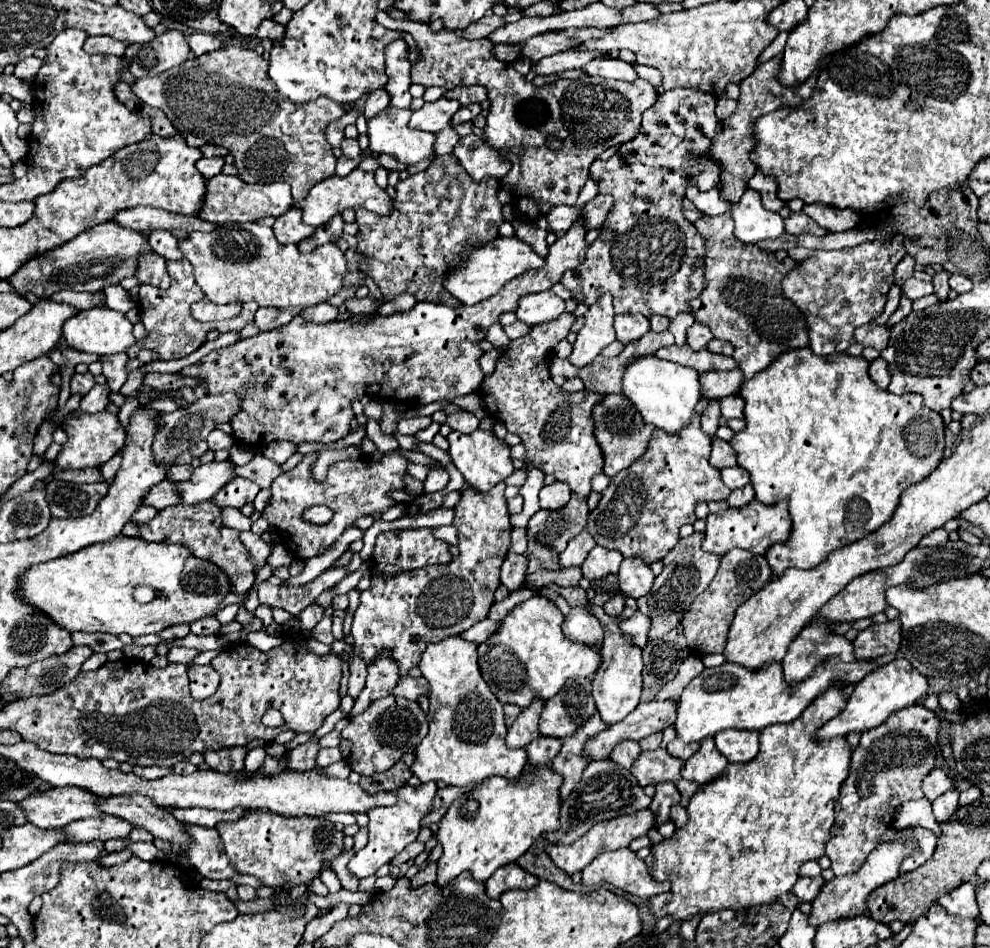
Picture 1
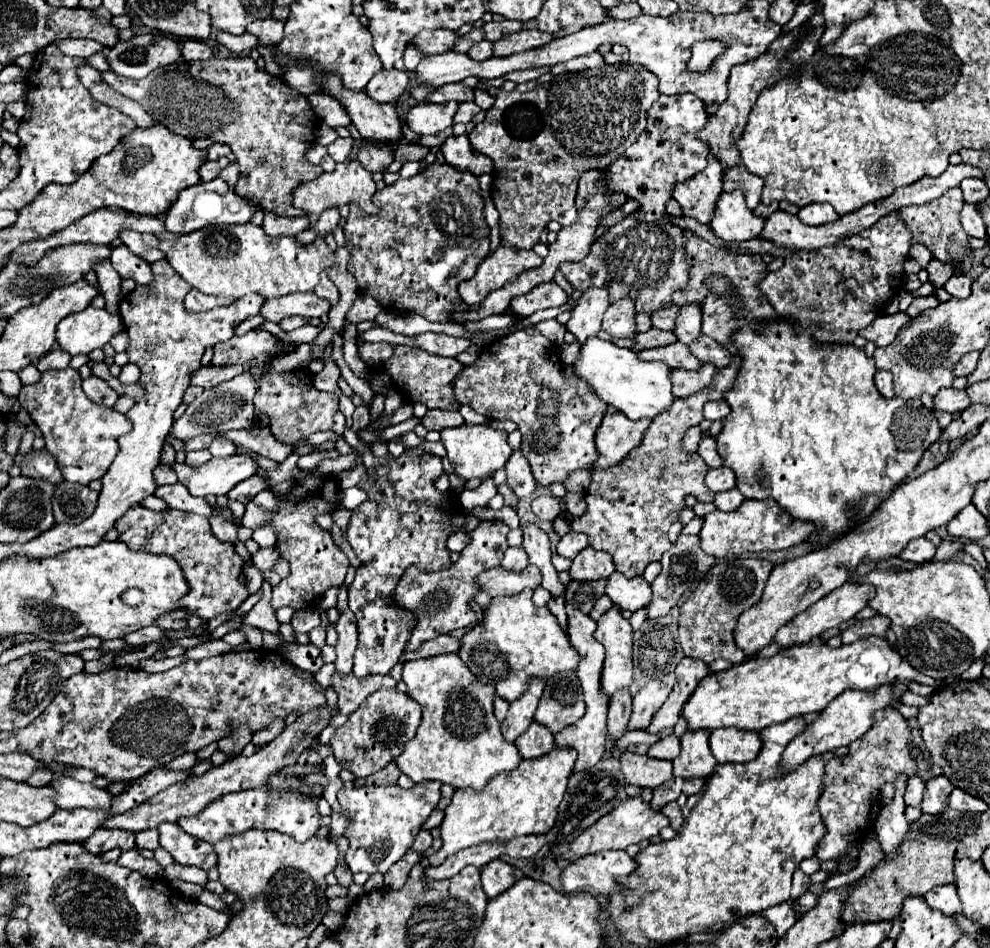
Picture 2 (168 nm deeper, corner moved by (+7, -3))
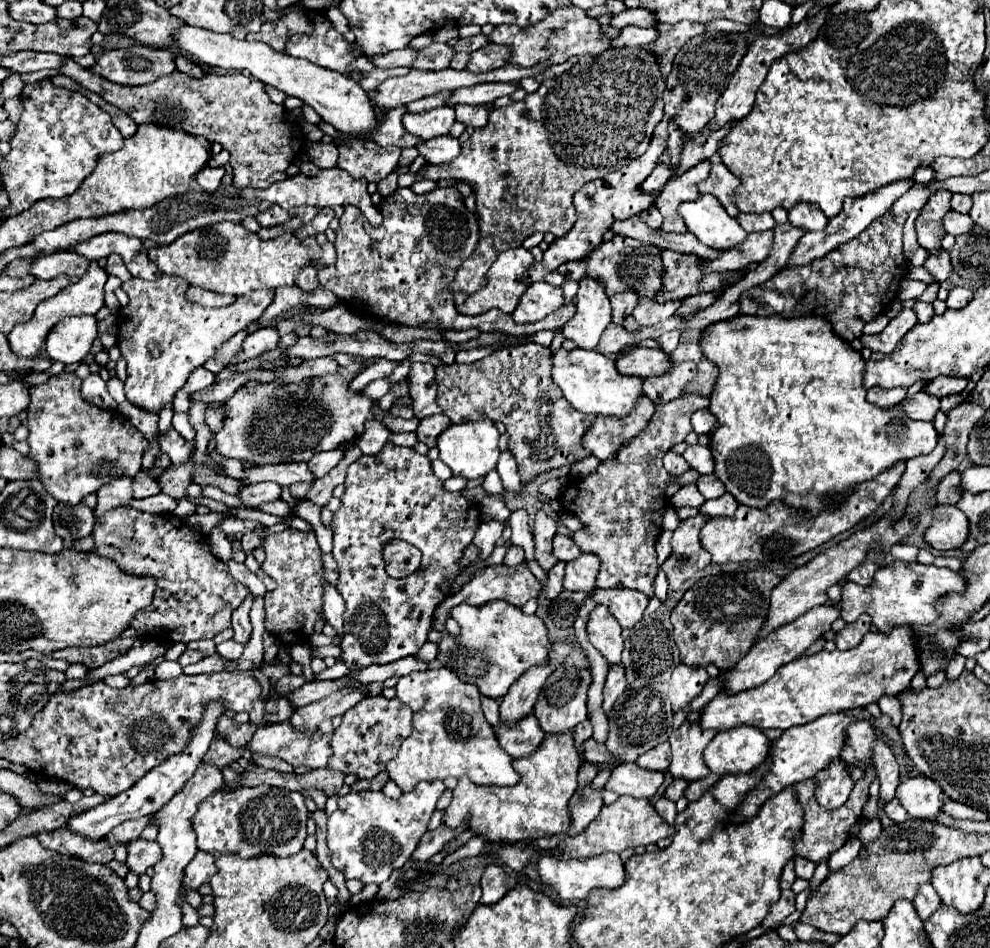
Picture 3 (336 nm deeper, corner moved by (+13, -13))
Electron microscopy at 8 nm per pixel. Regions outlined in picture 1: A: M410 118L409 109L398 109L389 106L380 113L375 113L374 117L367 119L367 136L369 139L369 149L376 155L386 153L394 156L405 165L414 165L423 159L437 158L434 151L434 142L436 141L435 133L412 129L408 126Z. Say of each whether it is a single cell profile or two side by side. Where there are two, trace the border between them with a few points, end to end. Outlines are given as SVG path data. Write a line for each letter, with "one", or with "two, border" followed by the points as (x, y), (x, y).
A: one

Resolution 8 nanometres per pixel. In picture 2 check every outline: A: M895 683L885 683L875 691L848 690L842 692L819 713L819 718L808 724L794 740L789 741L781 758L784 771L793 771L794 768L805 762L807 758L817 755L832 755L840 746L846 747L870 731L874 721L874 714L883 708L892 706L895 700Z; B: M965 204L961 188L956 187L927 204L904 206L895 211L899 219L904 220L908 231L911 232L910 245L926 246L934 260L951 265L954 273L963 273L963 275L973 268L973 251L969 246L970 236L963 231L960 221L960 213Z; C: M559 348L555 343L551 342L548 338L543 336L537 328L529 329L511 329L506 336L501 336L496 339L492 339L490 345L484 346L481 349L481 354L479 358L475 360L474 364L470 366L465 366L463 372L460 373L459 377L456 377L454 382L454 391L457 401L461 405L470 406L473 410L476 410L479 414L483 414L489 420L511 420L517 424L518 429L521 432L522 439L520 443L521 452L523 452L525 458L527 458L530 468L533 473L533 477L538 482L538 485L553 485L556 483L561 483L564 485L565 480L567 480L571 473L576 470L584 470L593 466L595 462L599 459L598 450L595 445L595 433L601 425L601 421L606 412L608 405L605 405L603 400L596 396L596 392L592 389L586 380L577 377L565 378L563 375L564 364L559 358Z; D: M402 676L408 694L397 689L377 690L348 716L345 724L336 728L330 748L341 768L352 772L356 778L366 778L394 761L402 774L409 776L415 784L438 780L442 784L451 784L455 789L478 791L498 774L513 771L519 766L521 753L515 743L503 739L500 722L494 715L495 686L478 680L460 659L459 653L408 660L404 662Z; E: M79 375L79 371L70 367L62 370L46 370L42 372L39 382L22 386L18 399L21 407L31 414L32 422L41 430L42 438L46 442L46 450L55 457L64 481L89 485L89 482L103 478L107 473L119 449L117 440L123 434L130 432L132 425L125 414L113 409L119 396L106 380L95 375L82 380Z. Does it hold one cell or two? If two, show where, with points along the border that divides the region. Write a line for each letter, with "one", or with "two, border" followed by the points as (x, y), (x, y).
A: one
B: one
C: one
D: two, border (407, 695), (420, 707), (421, 718), (414, 735), (394, 760)
E: two, border (82, 380), (81, 389), (89, 399), (95, 403), (112, 408)

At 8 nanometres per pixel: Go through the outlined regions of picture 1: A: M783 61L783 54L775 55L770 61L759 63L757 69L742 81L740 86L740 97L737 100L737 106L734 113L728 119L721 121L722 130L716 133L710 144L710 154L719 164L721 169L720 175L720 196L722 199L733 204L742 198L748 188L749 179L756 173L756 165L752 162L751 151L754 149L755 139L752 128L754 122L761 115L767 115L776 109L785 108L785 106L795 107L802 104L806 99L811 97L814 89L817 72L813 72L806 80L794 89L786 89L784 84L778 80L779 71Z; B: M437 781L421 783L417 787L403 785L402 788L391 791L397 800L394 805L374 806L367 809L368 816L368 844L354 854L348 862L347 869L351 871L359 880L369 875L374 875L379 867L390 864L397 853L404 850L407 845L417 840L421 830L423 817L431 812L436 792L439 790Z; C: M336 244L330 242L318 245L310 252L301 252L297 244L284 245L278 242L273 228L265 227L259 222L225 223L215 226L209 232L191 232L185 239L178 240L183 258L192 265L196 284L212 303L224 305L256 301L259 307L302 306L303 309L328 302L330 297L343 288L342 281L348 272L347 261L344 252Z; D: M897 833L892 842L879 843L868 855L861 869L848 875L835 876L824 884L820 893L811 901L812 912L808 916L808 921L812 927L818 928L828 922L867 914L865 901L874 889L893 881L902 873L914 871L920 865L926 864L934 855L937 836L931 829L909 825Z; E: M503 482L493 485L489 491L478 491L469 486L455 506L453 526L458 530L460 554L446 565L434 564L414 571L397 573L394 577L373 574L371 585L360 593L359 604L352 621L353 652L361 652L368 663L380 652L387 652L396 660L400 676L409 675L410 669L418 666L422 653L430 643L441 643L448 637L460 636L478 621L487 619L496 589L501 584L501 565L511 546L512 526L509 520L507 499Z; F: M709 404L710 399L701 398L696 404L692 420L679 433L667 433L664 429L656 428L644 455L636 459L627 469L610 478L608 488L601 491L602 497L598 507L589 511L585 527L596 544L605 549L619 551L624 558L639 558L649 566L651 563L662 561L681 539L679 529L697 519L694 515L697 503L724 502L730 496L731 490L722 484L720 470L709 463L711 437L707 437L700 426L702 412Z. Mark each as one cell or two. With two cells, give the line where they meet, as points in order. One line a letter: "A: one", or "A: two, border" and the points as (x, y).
A: one
B: one
C: one
D: two, border (897, 834), (914, 847), (899, 863), (898, 870), (901, 873)
E: one
F: one

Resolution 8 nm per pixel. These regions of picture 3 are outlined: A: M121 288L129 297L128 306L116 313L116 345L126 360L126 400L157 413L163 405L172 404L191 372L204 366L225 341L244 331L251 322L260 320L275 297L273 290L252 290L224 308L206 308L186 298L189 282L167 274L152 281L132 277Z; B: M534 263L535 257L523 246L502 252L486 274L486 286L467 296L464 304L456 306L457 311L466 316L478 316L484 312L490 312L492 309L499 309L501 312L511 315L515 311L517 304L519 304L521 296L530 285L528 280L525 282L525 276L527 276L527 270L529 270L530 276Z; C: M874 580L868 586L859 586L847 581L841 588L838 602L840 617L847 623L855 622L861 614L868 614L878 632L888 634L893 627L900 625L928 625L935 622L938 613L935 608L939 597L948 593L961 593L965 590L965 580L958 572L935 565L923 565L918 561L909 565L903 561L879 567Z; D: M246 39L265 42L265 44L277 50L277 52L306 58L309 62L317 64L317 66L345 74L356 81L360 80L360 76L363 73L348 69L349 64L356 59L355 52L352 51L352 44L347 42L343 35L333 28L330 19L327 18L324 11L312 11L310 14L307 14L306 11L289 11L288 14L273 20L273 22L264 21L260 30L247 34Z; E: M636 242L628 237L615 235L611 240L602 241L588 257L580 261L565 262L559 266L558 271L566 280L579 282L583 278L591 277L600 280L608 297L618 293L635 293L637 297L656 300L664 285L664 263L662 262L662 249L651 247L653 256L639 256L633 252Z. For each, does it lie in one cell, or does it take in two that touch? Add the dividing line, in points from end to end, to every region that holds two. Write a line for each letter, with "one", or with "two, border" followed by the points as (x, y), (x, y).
A: one
B: one
C: one
D: two, border (309, 14), (309, 21), (313, 28), (309, 32), (295, 33), (285, 44), (286, 52)
E: one

